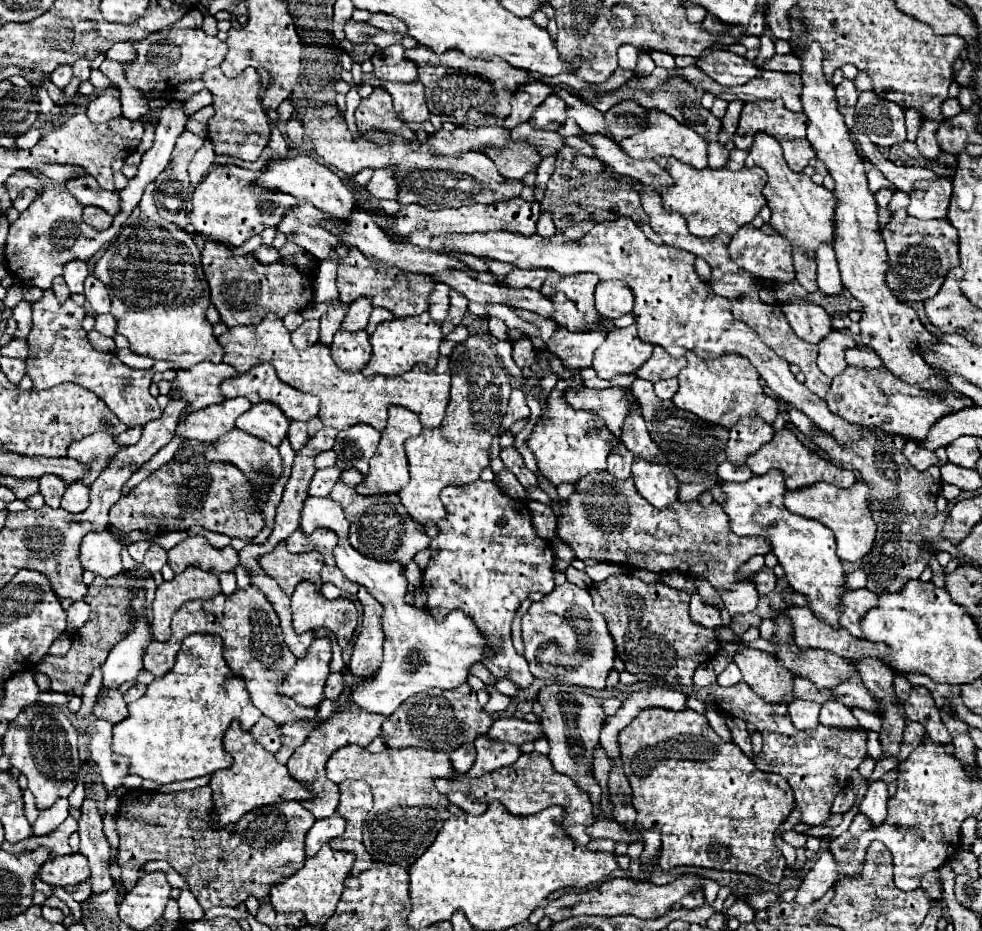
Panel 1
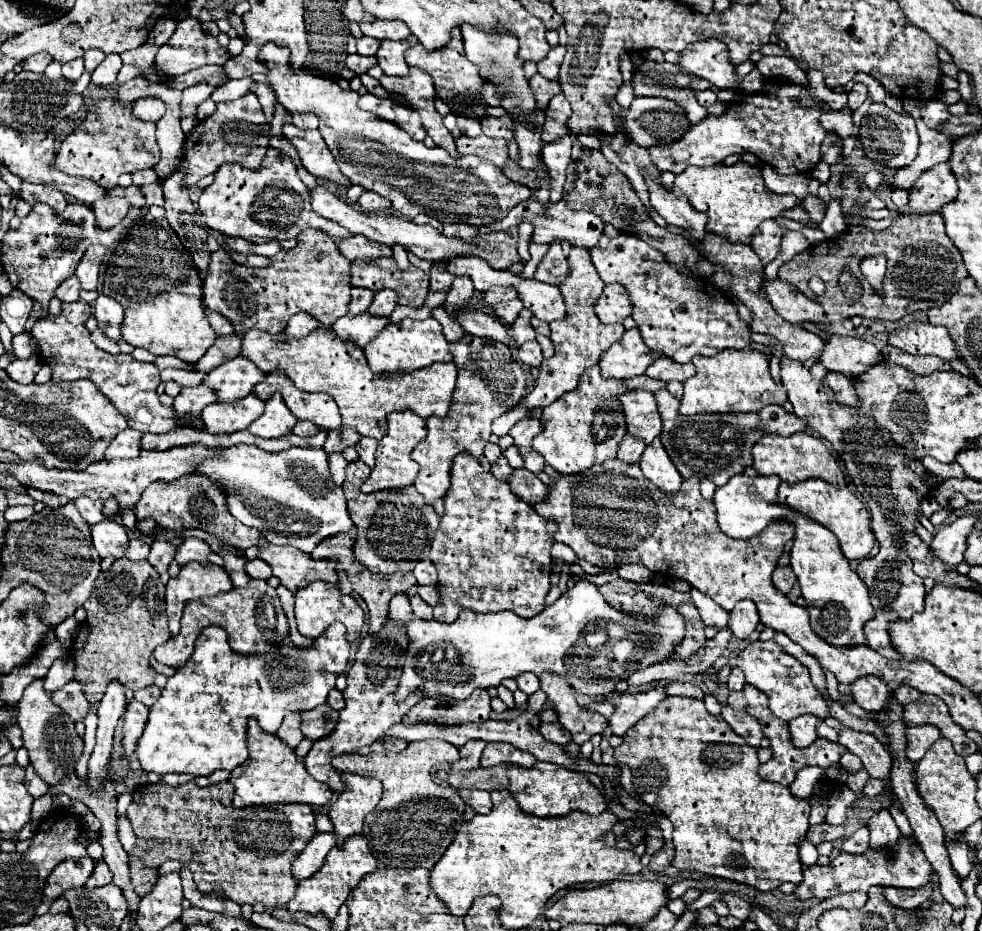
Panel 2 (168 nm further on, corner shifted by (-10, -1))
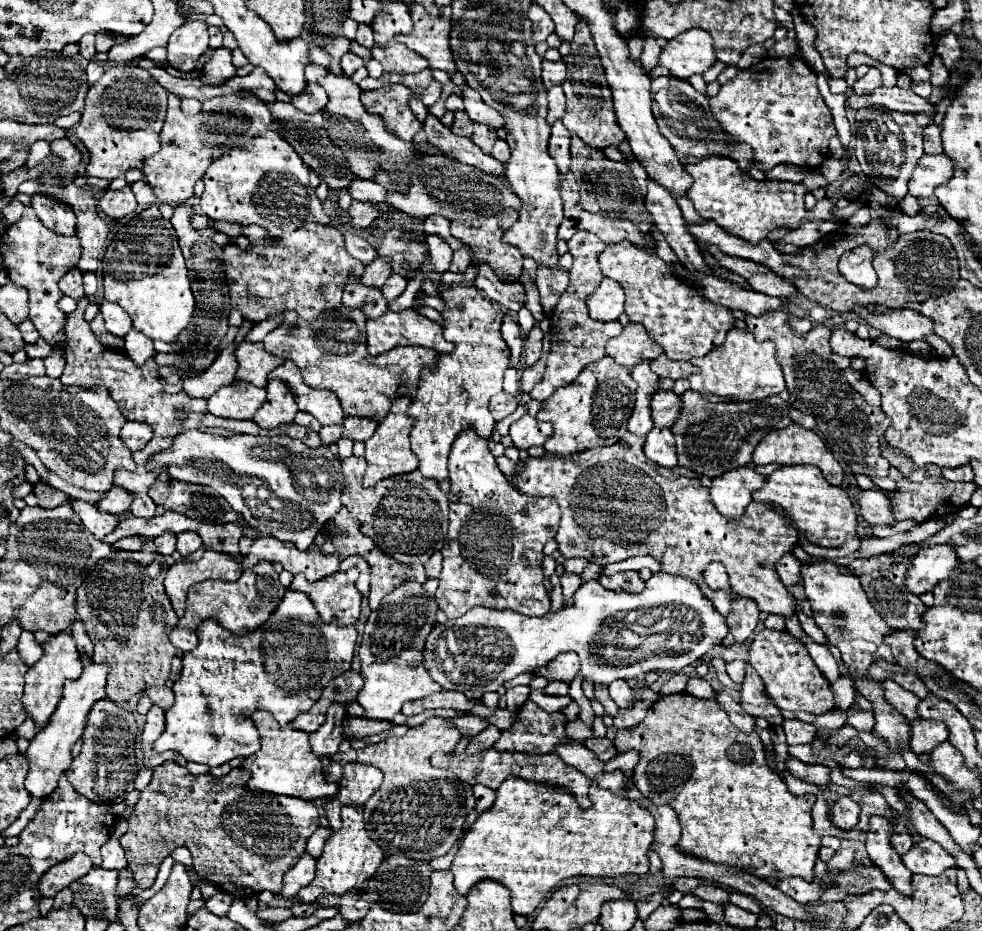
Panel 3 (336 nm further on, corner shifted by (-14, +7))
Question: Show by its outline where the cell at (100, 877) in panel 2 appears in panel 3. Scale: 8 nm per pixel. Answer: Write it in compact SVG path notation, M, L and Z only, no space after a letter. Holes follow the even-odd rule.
M110 838L102 848L102 868L106 870L120 870L120 868L126 868L126 856L124 856L124 850L120 846L120 842L116 838Z

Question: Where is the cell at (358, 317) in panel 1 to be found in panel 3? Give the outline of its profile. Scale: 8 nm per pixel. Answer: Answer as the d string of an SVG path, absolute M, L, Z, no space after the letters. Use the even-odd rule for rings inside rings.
M392 274L390 278L388 278L388 282L382 286L382 294L384 294L384 298L386 300L394 300L394 298L398 298L402 292L404 292L404 288L406 288L406 278L402 278L400 274Z

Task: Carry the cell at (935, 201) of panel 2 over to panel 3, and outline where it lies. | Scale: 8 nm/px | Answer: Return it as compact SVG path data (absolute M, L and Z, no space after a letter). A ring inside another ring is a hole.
M924 154L918 160L914 174L908 180L908 190L916 198L928 198L930 194L934 194L936 186L944 184L944 180L952 176L952 172L954 172L954 164L948 156Z

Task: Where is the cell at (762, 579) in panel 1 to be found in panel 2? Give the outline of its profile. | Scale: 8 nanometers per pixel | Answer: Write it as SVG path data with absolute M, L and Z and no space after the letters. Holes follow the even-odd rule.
M784 566L784 568L776 568L776 570L774 570L772 582L774 582L774 586L776 586L780 592L788 594L790 588L794 586L794 582L796 582L796 576L794 576L794 572L792 572L790 566Z

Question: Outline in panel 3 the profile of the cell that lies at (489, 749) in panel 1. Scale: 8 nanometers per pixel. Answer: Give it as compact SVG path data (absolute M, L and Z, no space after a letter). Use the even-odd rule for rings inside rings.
M526 700L518 710L516 722L502 732L494 744L498 752L526 752L526 754L550 754L554 748L568 740L564 726L566 716L562 712L544 712L532 700Z

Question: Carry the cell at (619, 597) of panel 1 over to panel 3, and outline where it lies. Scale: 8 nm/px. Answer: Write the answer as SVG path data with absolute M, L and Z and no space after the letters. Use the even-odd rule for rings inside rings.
M620 572L614 576L600 576L598 582L614 592L640 592L644 590L644 582L638 578L636 572Z

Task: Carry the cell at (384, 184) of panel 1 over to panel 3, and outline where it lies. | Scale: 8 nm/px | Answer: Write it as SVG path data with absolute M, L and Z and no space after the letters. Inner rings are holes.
M352 200L348 216L350 216L348 224L352 228L356 228L356 230L368 228L378 218L378 208L374 204L368 204L368 202L354 202Z

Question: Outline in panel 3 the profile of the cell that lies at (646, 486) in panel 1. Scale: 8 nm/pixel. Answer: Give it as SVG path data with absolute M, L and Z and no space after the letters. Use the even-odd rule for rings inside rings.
M652 428L652 432L646 436L644 454L666 468L676 466L676 450L674 450L674 436L670 428Z

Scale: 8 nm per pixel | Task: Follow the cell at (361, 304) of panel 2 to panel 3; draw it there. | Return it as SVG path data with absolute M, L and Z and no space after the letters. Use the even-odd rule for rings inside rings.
M384 256L384 258L376 258L370 266L366 266L366 272L362 274L364 284L382 288L384 282L386 282L386 280L390 278L390 274L392 274L392 266L390 266L390 262L392 262L392 260L390 260L388 256Z

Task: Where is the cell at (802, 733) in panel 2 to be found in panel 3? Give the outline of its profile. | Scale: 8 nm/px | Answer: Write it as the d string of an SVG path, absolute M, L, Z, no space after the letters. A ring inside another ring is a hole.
M784 720L782 728L788 744L810 744L816 734L816 728L812 724L806 724L800 720Z

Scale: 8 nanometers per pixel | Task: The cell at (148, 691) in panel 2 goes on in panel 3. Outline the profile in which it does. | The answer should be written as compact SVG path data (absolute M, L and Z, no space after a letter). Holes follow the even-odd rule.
M166 686L148 688L146 696L148 696L156 706L160 706L160 708L164 708L164 710L168 710L168 708L172 706L172 702L174 702L174 694L172 694L172 690L166 688Z

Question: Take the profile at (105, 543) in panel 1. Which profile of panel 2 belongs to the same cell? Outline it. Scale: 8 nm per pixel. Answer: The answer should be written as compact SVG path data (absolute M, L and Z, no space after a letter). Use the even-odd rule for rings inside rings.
M102 520L92 526L92 540L94 548L98 550L100 558L114 556L114 558L124 558L128 552L128 530L118 524L116 520Z

